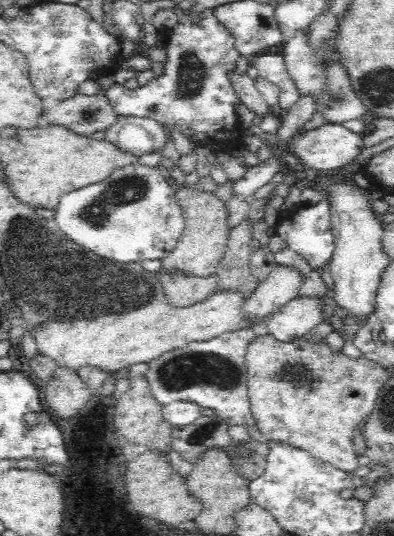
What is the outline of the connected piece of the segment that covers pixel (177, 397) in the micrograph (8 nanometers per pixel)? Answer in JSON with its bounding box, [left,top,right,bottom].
[143,327,257,425]

